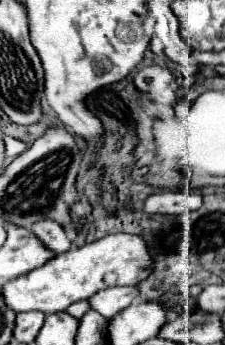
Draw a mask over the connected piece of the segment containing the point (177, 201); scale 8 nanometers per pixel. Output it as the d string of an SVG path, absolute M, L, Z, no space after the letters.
M162 191L156 195L150 195L142 203L144 213L176 213L184 215L186 211L194 211L202 205L202 195L186 195L182 191Z

